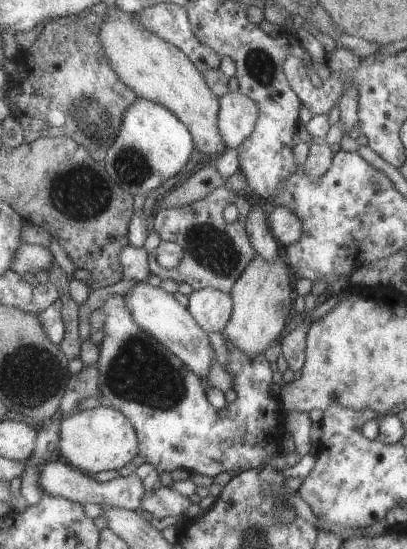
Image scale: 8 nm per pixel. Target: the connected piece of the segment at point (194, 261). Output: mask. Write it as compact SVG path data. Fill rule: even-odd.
M225 185L215 187L203 198L186 205L167 205L160 201L149 220L150 229L157 232L159 240L175 242L181 247L182 258L177 266L163 270L155 261L154 255L148 255L148 267L151 274L161 279L169 278L177 284L185 282L193 291L202 288L216 288L228 293L247 263L254 257L254 250L249 242L244 227L249 202L239 197ZM228 204L235 204L238 216L234 222L227 223L221 212Z

